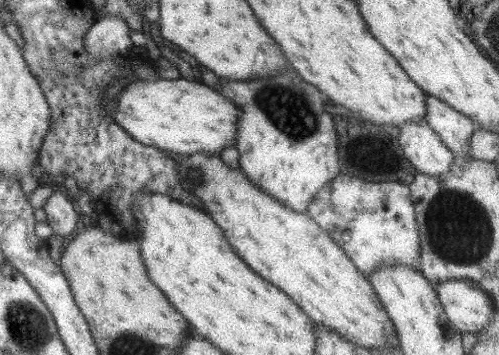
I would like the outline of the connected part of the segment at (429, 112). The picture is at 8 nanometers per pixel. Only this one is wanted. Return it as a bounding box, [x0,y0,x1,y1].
[424,94,476,157]

